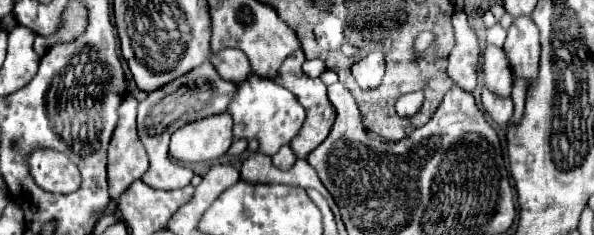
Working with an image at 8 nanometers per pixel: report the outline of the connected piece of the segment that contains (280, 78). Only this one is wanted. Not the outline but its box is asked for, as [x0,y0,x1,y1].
[274,50,336,158]

